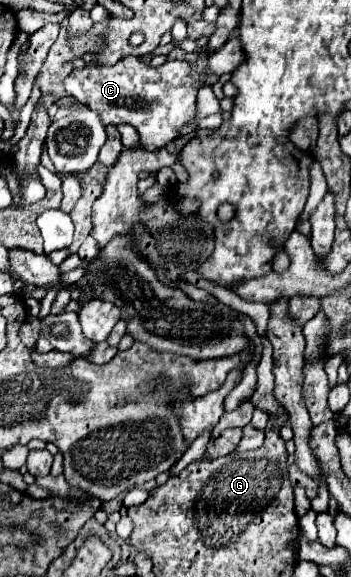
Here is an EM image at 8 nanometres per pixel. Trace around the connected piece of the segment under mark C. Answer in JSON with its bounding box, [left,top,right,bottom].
[63,57,205,151]

